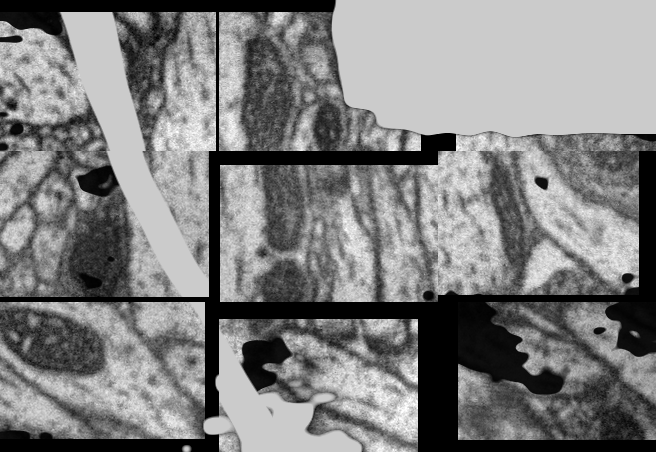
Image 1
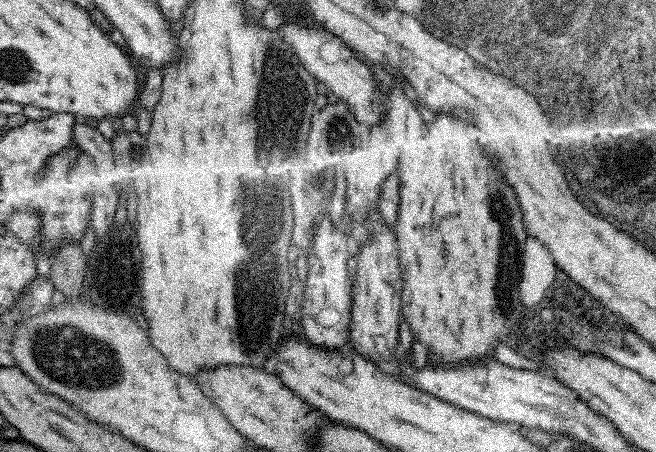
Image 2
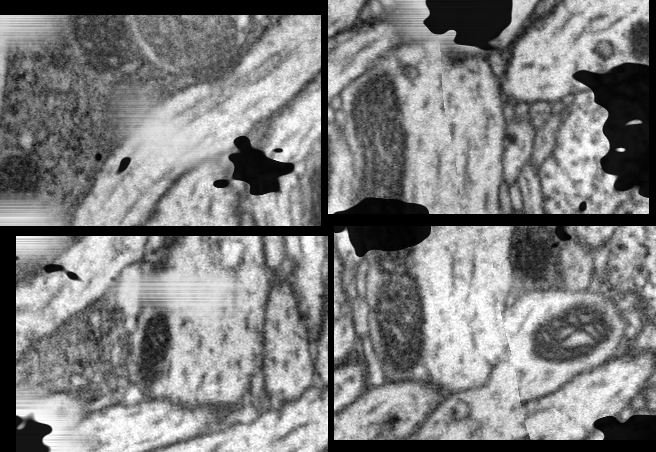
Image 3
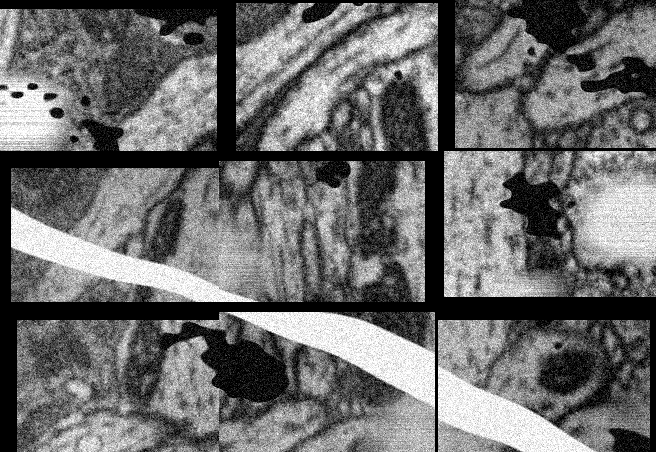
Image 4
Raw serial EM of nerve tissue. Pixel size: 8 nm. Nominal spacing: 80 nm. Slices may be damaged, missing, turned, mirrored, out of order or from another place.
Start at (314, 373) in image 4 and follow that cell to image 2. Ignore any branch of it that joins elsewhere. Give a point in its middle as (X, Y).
(325, 315)

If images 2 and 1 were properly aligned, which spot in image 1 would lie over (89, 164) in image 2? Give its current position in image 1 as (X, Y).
(55, 164)

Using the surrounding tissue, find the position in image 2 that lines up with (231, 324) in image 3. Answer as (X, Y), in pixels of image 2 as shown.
(433, 298)

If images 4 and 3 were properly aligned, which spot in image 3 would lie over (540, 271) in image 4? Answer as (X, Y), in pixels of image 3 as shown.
(527, 268)

